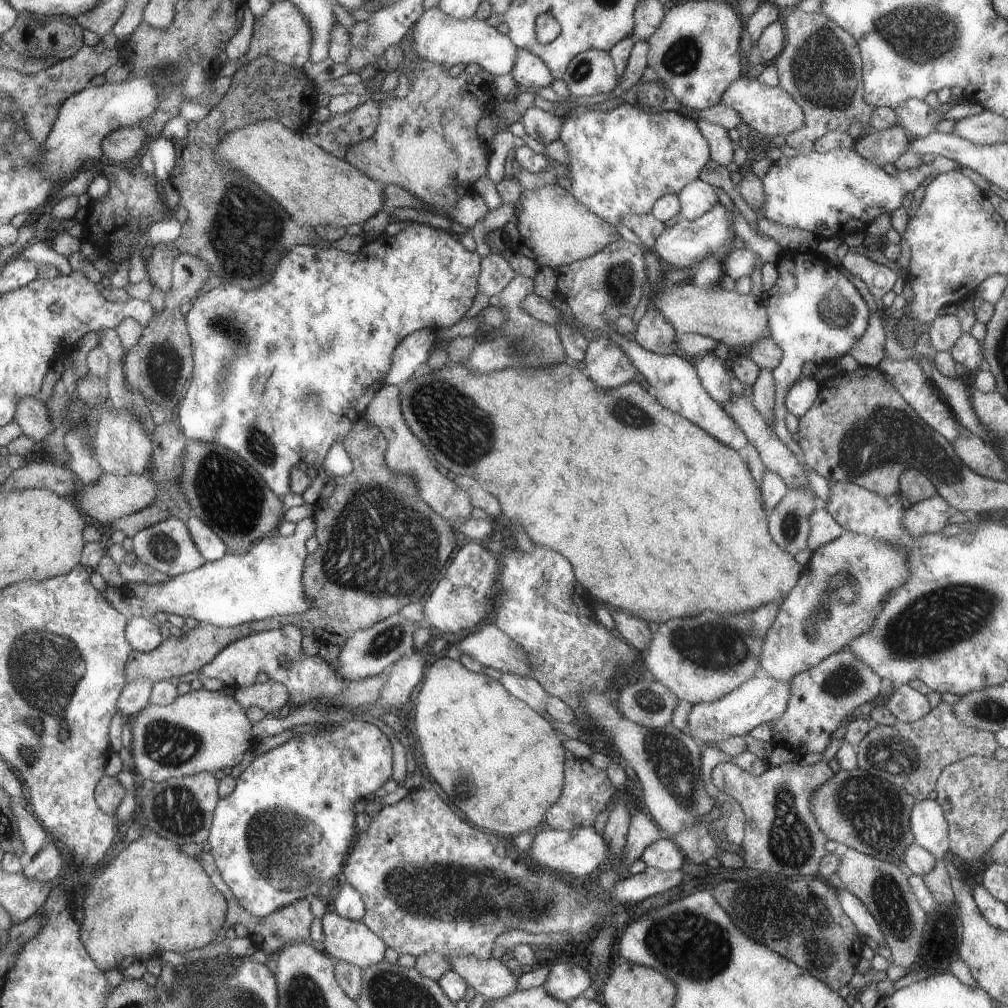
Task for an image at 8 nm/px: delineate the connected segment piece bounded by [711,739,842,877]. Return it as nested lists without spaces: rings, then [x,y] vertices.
[[[832,739],[823,752],[822,760],[815,763],[814,766],[802,766],[800,763],[792,761],[780,766],[766,766],[765,771],[758,776],[744,771],[731,762],[717,764],[712,769],[712,782],[722,792],[736,799],[745,814],[744,838],[740,845],[746,853],[746,867],[754,870],[754,872],[762,872],[762,874],[769,876],[799,877],[812,875],[816,877],[819,874],[820,861],[823,856],[828,854],[826,842],[829,841],[829,838],[818,826],[815,814],[810,808],[810,801],[814,791],[835,774],[828,766],[828,760],[836,756],[838,748],[841,746],[842,740]]]

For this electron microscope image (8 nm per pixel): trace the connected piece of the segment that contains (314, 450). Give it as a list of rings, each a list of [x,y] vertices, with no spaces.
[[[413,223],[396,236],[384,234],[376,239],[365,242],[357,253],[347,253],[333,247],[296,245],[278,262],[275,273],[270,281],[257,289],[244,290],[234,287],[232,283],[218,282],[212,290],[200,294],[192,303],[186,314],[185,323],[193,342],[193,376],[188,382],[184,400],[179,404],[178,422],[180,429],[188,440],[216,443],[232,450],[243,458],[258,474],[263,475],[267,485],[281,498],[290,490],[290,474],[298,462],[307,460],[317,471],[317,477],[302,493],[306,503],[317,505],[335,494],[335,478],[323,465],[328,450],[334,442],[344,442],[357,421],[364,416],[363,408],[372,398],[373,392],[385,384],[387,374],[393,364],[393,353],[408,336],[417,330],[430,327],[434,330],[445,330],[463,320],[466,312],[472,308],[478,290],[478,274],[480,274],[481,257],[476,251],[468,251],[448,231],[434,229],[428,225]]]

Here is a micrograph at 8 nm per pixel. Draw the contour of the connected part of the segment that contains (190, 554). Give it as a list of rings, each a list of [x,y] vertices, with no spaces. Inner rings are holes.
[[[169,518],[158,525],[141,530],[132,537],[136,558],[158,572],[175,577],[188,571],[199,569],[207,559],[196,546],[186,522],[182,518]]]

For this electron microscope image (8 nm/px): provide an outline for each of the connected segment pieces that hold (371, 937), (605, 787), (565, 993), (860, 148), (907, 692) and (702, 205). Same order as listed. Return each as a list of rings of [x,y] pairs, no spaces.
[[[326,912],[321,918],[325,936],[323,949],[340,961],[363,970],[384,960],[384,941],[365,923]]]
[[[574,759],[567,762],[567,782],[559,801],[548,810],[546,826],[552,829],[571,831],[576,827],[592,827],[596,816],[616,796],[614,786],[607,772],[592,765],[588,759]]]
[[[570,959],[550,968],[543,987],[554,999],[566,1003],[582,996],[590,984],[592,982],[590,982],[588,973]]]
[[[900,125],[888,130],[870,129],[856,140],[854,149],[863,159],[883,167],[884,164],[895,164],[910,146],[908,132]]]
[[[909,683],[896,686],[885,706],[898,721],[905,723],[916,722],[932,710],[928,697],[912,688]]]
[[[699,179],[686,185],[677,195],[681,202],[680,216],[689,221],[700,218],[719,204],[717,187]]]

